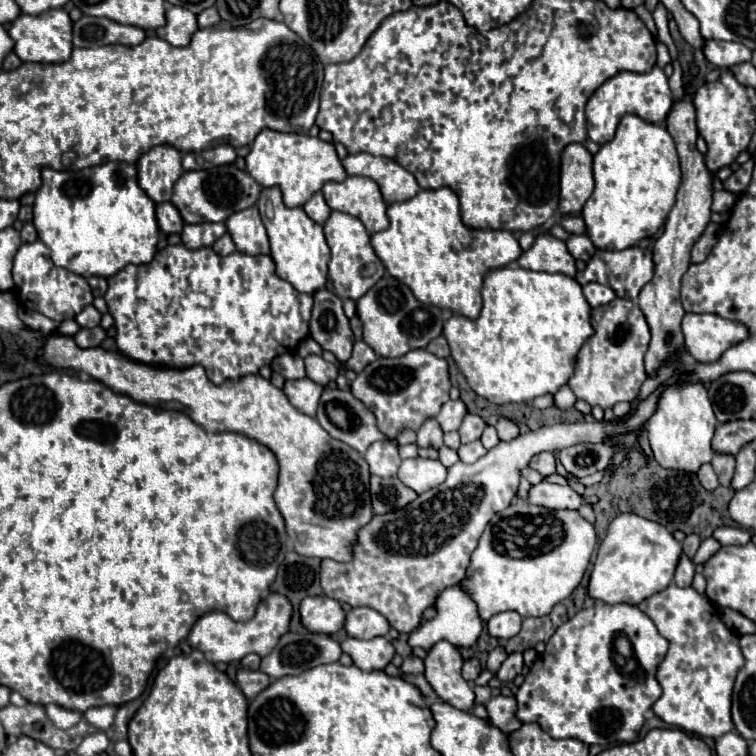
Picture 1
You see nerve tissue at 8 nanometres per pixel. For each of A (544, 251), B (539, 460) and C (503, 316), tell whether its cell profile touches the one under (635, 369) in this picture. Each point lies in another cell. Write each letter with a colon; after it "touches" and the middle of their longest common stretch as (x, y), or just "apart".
A: apart
B: apart
C: touches (582, 345)

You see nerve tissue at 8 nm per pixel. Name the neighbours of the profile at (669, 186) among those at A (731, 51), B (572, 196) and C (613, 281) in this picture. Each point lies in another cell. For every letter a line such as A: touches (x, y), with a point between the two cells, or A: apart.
A: apart
B: touches (593, 186)
C: touches (616, 250)

